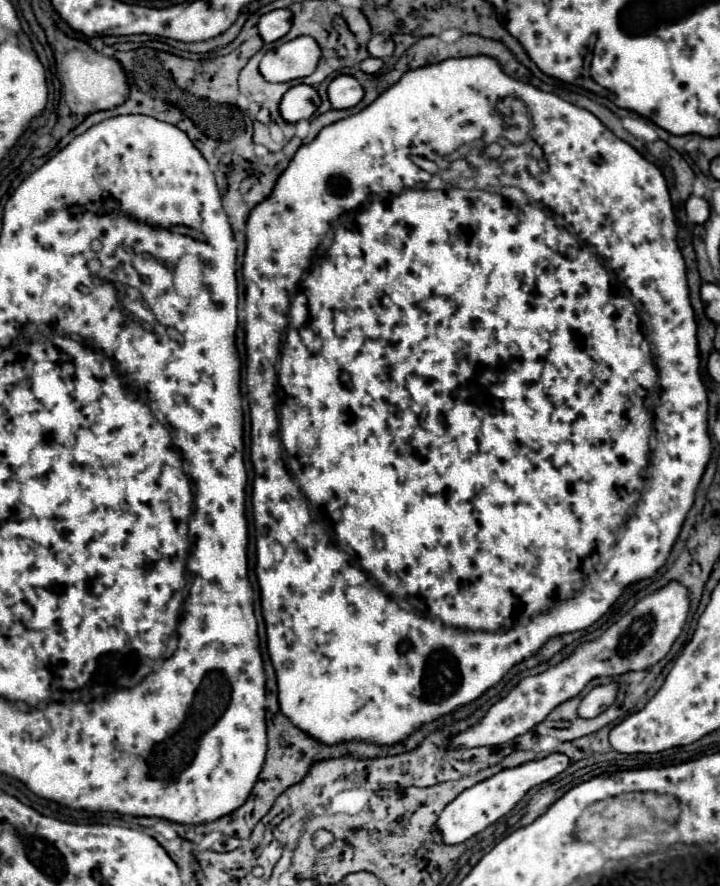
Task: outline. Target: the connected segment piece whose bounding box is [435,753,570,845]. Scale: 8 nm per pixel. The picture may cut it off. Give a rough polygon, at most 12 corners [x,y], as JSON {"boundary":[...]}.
{"boundary":[[562,753],[503,769],[465,789],[439,815],[457,845],[507,815],[535,785],[570,765]]}

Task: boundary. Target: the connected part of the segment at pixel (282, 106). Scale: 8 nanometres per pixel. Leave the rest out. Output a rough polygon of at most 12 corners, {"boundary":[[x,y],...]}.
{"boundary":[[295,85],[279,111],[287,123],[311,119],[321,99],[313,87]]}

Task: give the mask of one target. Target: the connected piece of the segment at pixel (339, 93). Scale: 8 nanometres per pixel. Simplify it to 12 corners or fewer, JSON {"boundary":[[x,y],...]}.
{"boundary":[[339,75],[329,83],[333,109],[349,109],[363,99],[355,77]]}

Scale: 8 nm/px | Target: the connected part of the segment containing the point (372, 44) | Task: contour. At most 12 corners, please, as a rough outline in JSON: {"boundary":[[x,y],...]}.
{"boundary":[[373,35],[367,43],[371,57],[393,55],[389,35]]}

